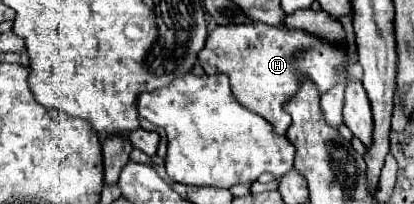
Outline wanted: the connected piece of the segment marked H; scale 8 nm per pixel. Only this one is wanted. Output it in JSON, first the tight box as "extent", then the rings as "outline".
{"extent":[198,23,350,135],"outline":[[[244,23],[244,25],[216,25],[216,29],[210,31],[204,49],[198,53],[198,63],[204,67],[208,75],[212,73],[228,73],[232,91],[236,99],[240,99],[242,105],[246,105],[252,113],[258,113],[266,121],[272,123],[276,135],[286,135],[291,125],[291,117],[284,111],[284,103],[288,103],[302,81],[312,81],[320,95],[330,91],[336,83],[348,79],[348,61],[350,61],[350,49],[348,43],[332,43],[326,39],[320,39],[316,35],[310,35],[306,31],[298,29],[286,29],[286,27],[272,27],[266,23]]]}

